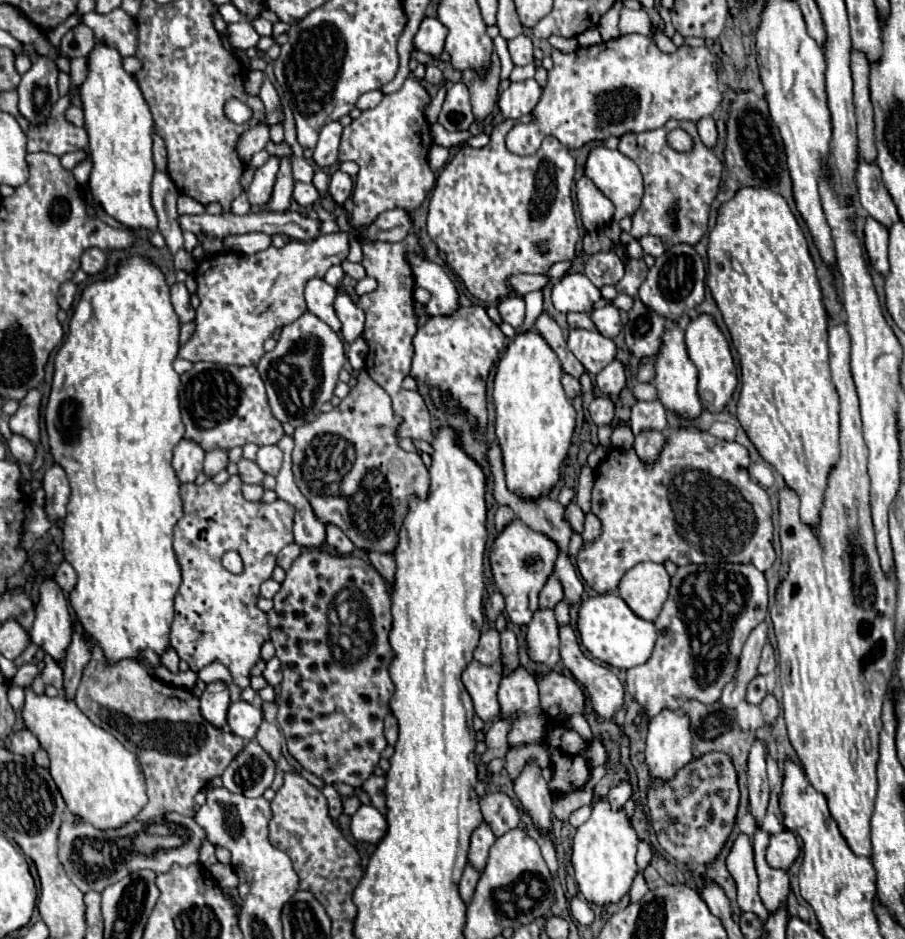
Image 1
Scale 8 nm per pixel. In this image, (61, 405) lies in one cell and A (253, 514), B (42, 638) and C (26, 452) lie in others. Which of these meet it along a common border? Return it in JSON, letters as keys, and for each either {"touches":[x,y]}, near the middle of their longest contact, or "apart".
{"A":{"touches":[177,561]},"B":{"touches":[69,606]},"C":"apart"}

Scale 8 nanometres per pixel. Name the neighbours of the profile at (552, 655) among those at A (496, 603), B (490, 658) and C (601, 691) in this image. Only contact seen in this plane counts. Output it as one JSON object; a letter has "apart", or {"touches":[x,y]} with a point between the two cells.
{"A":"apart","B":"apart","C":{"touches":[558,643]}}

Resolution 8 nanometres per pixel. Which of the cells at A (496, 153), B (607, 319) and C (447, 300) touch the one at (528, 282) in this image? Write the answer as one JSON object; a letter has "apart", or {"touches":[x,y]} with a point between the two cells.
{"A":{"touches":[522,273]},"B":"apart","C":"apart"}

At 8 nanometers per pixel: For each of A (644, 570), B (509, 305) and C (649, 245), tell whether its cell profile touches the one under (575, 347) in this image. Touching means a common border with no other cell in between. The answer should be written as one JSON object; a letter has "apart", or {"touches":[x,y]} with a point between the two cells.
{"A":"apart","B":"apart","C":"apart"}

